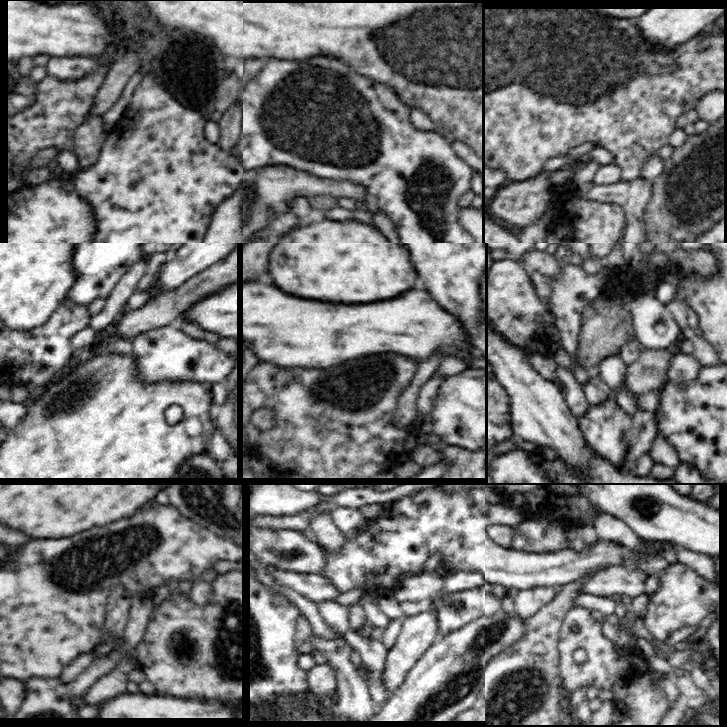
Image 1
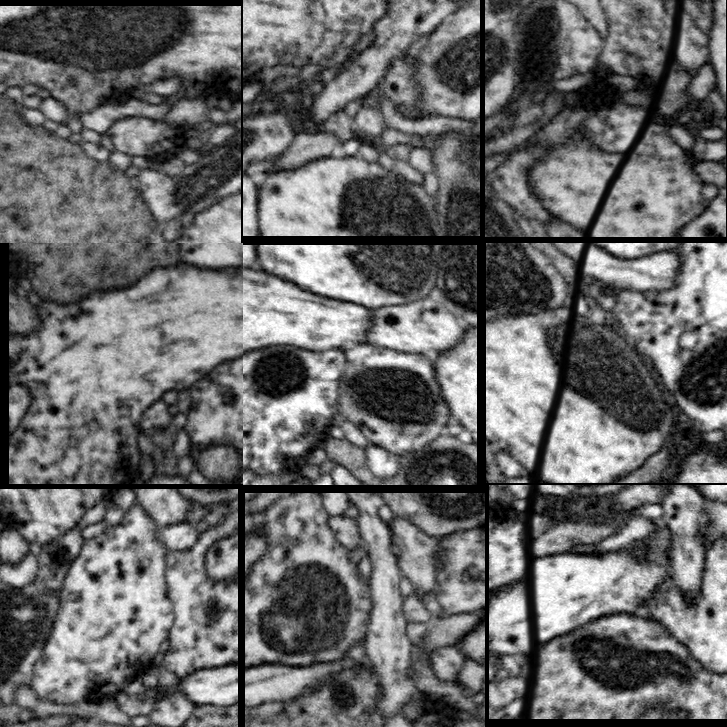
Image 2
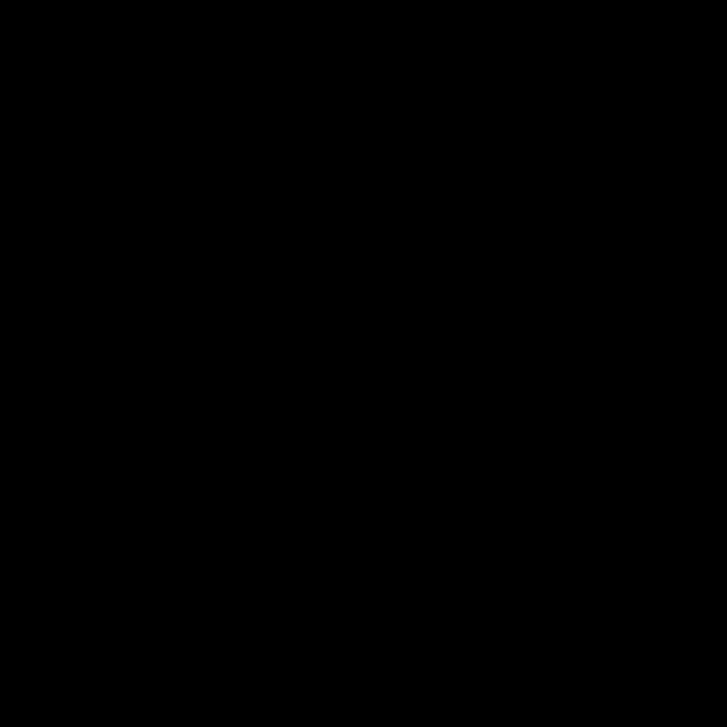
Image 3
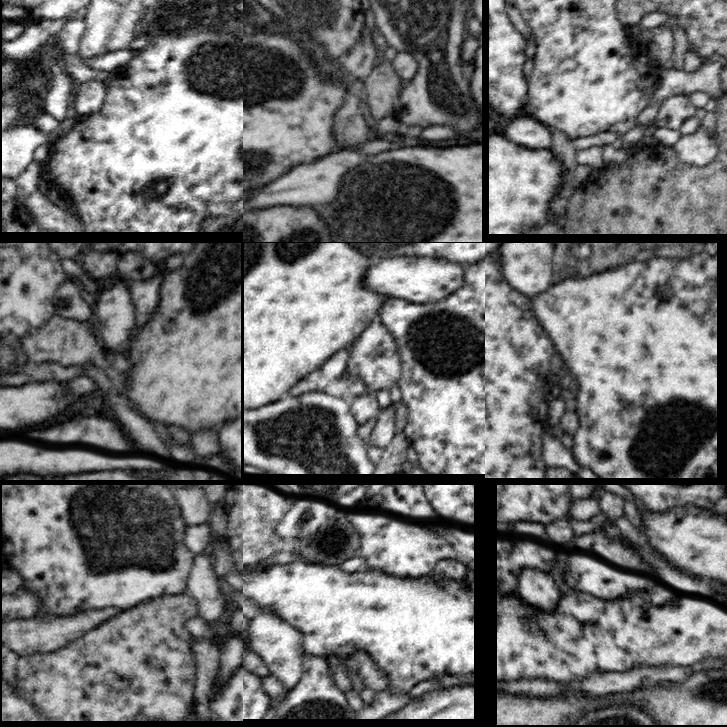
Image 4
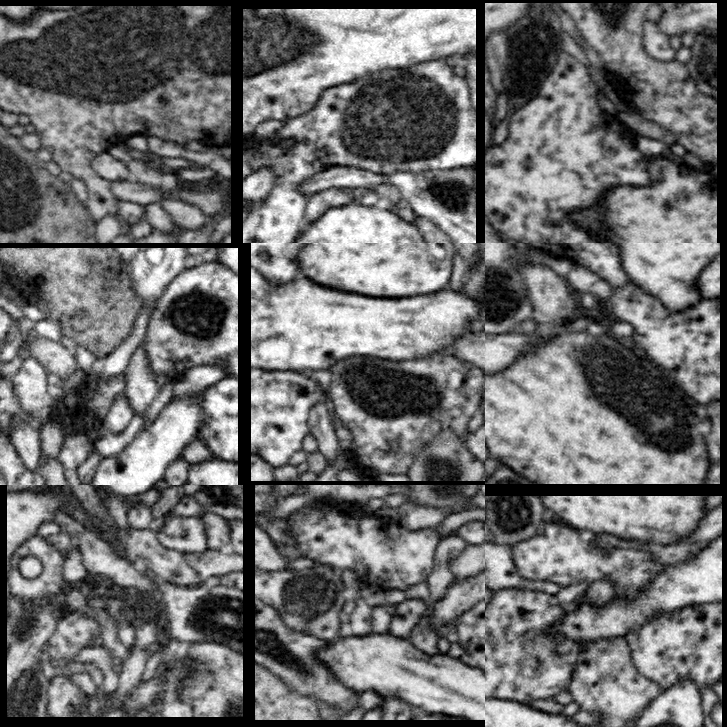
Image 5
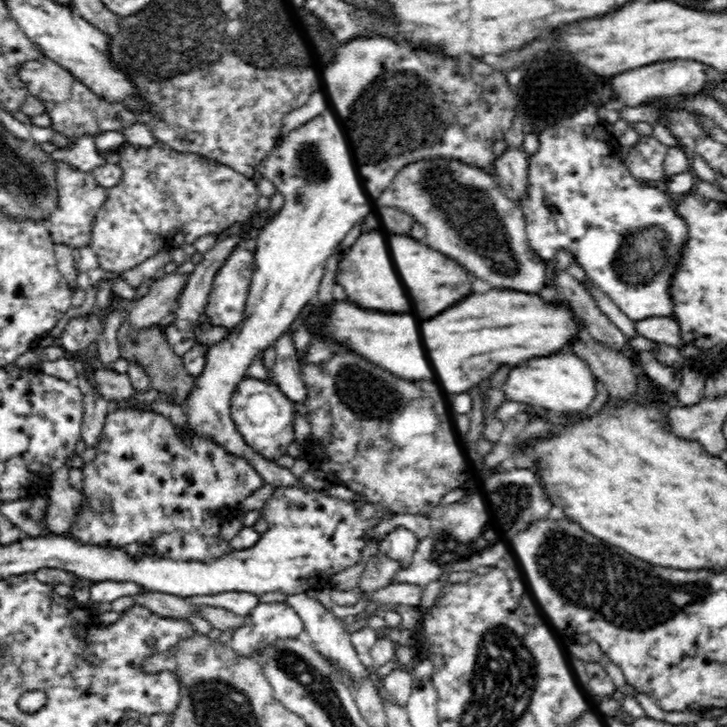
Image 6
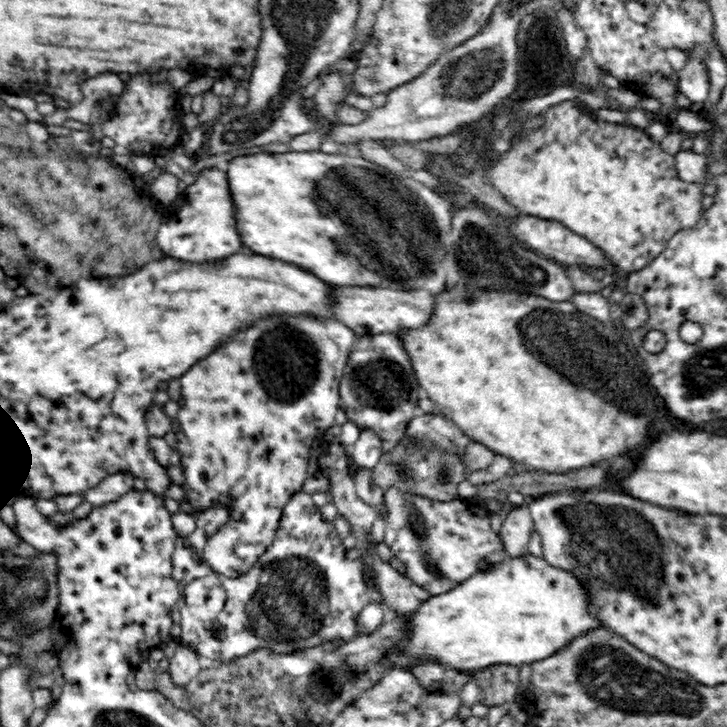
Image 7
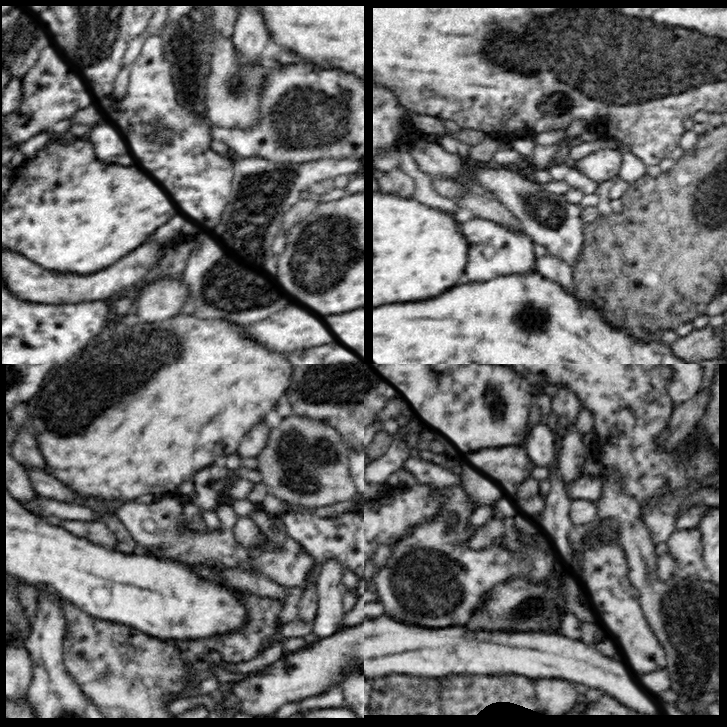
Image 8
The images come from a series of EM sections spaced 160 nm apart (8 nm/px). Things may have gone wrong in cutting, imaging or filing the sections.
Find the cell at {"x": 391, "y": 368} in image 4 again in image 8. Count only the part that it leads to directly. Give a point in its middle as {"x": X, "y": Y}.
{"x": 355, "y": 384}

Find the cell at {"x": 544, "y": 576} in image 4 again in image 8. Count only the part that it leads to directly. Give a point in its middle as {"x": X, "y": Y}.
{"x": 554, "y": 697}

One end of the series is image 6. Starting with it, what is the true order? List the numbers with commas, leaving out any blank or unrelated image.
6, 1, 5, 8, 2, 7, 4

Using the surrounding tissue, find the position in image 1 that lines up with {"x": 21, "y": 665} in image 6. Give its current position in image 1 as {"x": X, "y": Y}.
{"x": 693, "y": 658}

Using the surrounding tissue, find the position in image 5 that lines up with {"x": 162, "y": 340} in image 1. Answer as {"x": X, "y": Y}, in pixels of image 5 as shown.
{"x": 548, "y": 343}

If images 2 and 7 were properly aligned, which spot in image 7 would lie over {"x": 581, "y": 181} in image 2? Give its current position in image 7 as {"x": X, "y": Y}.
{"x": 576, "y": 191}

